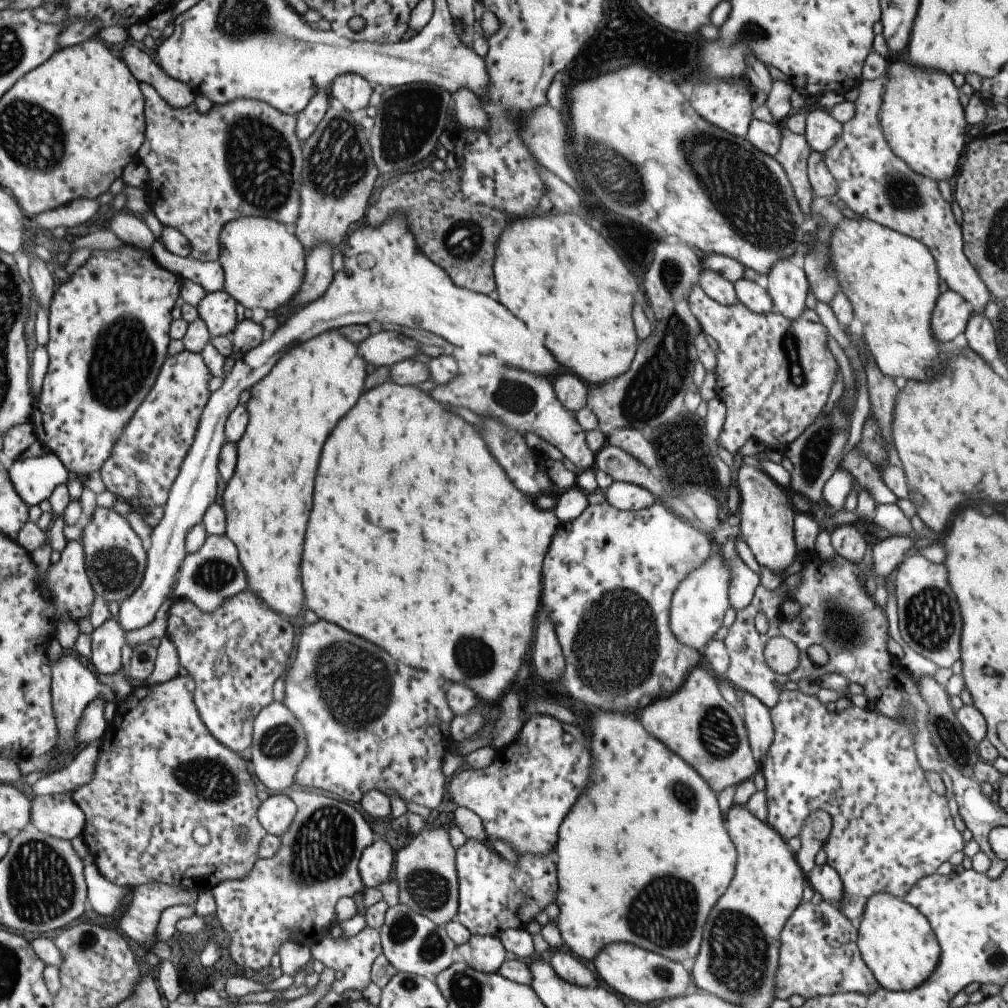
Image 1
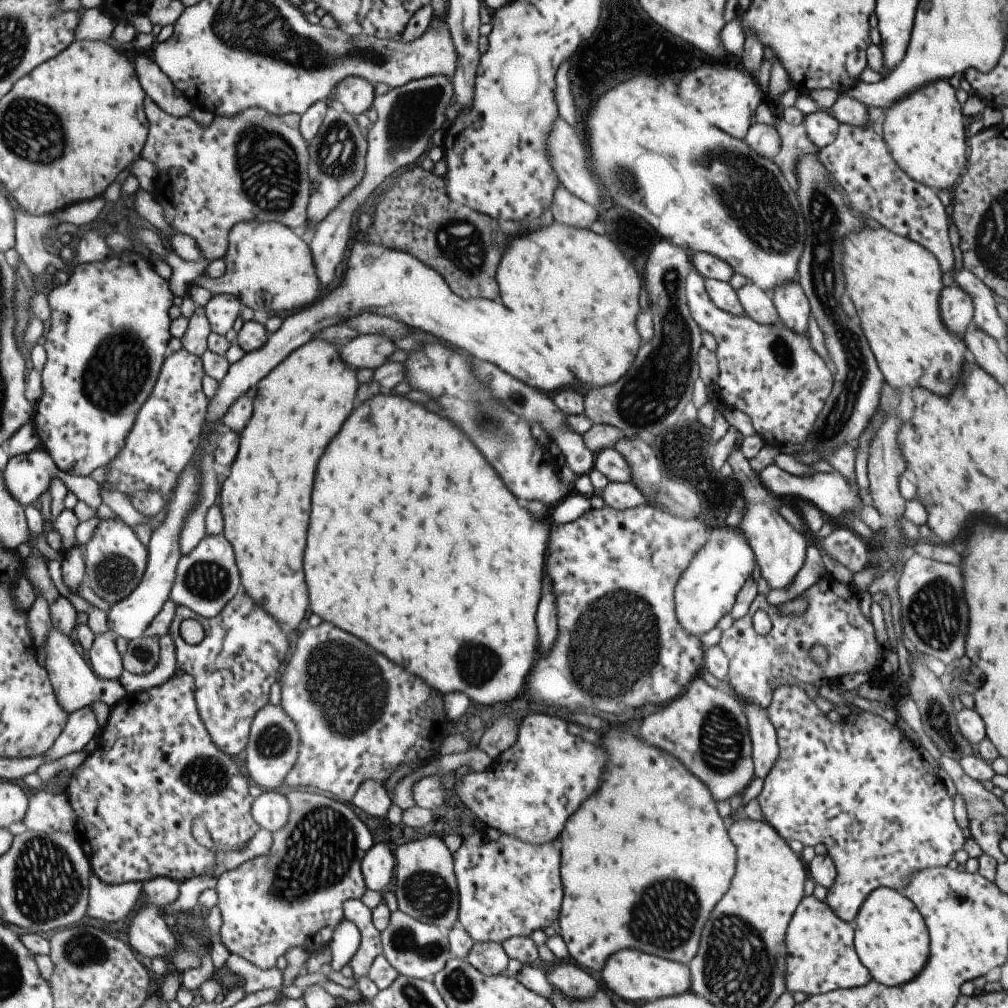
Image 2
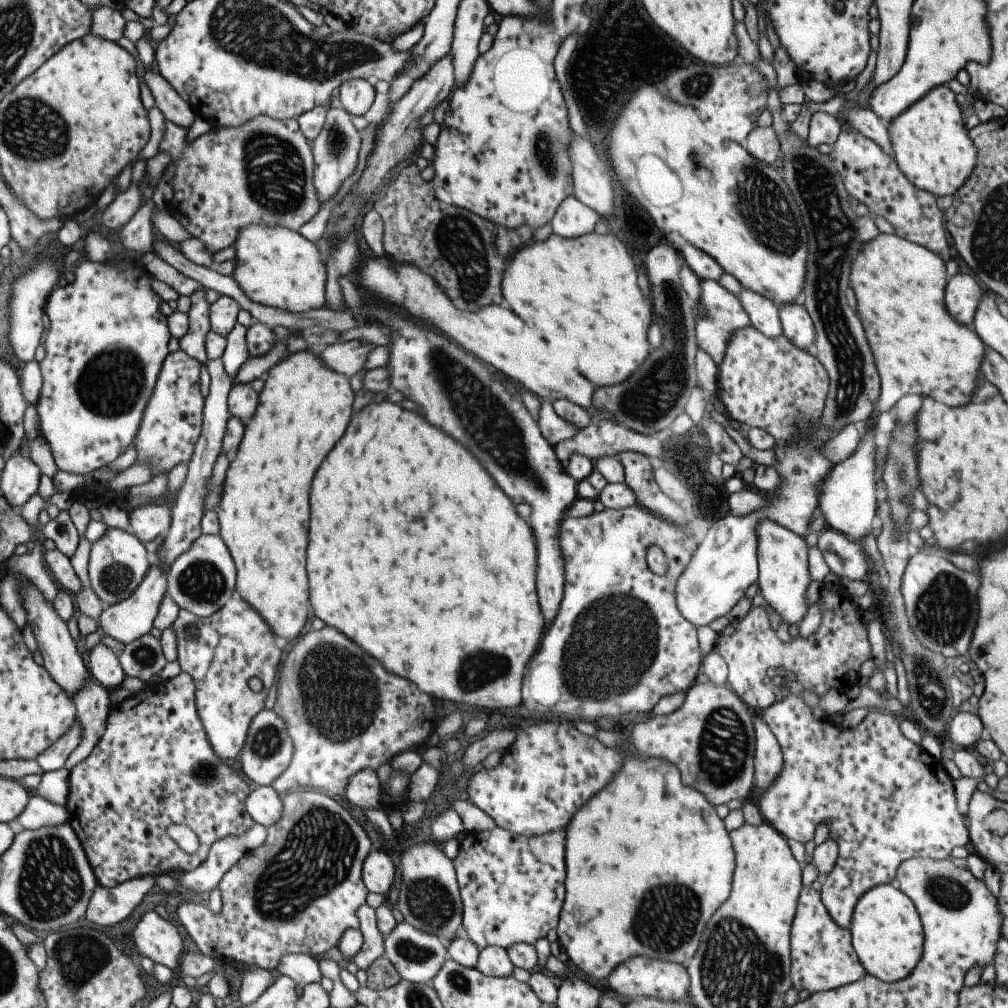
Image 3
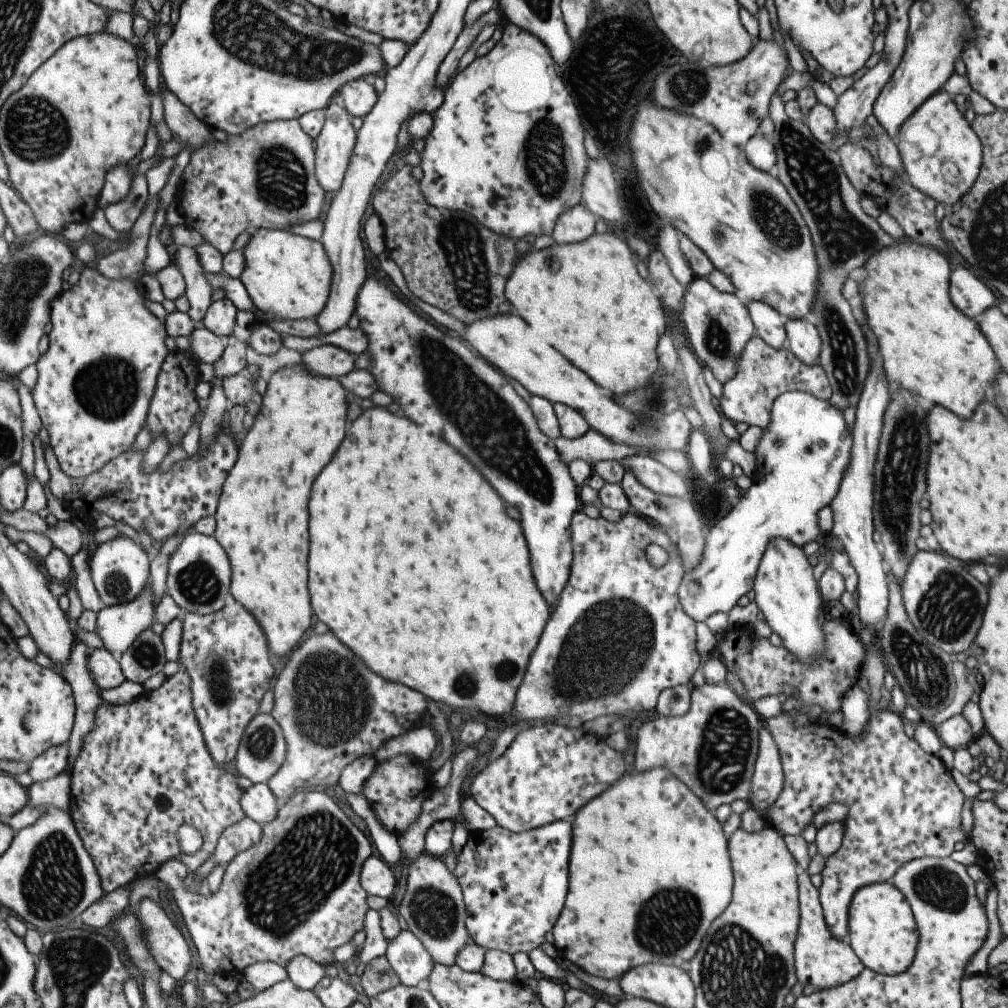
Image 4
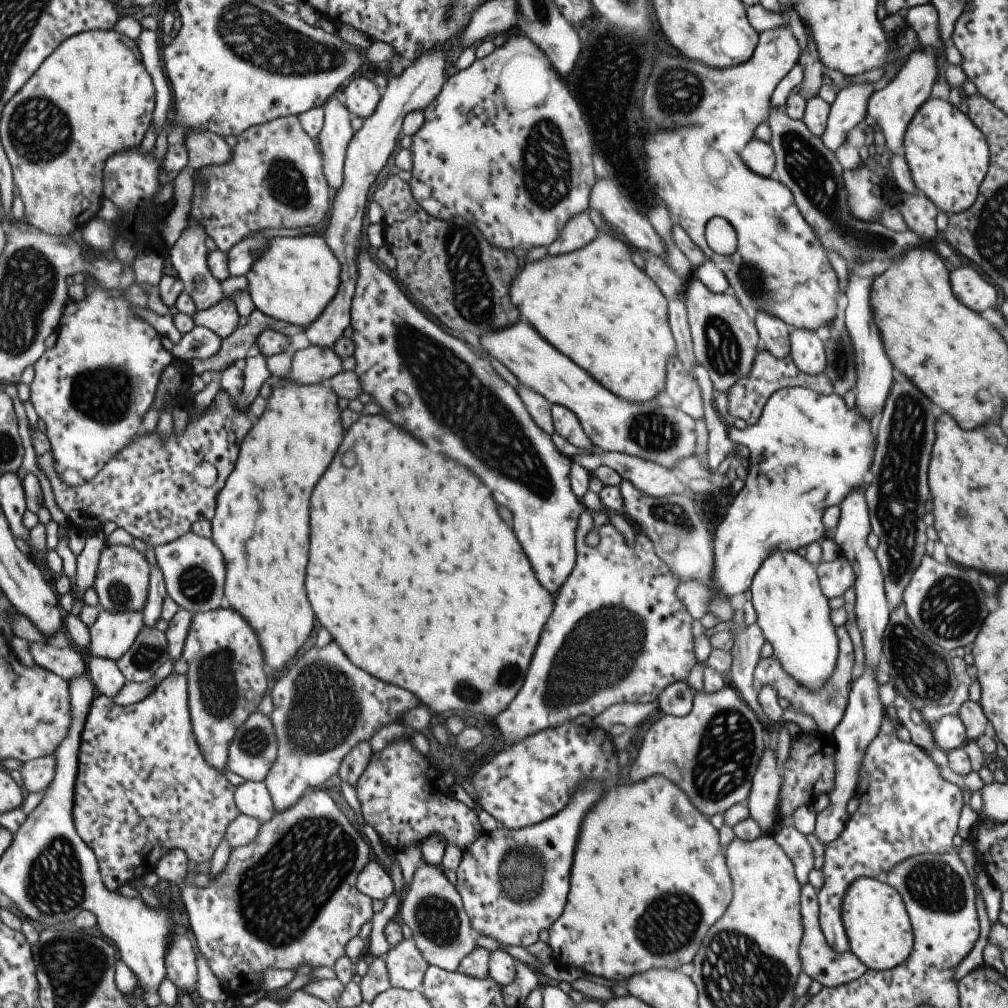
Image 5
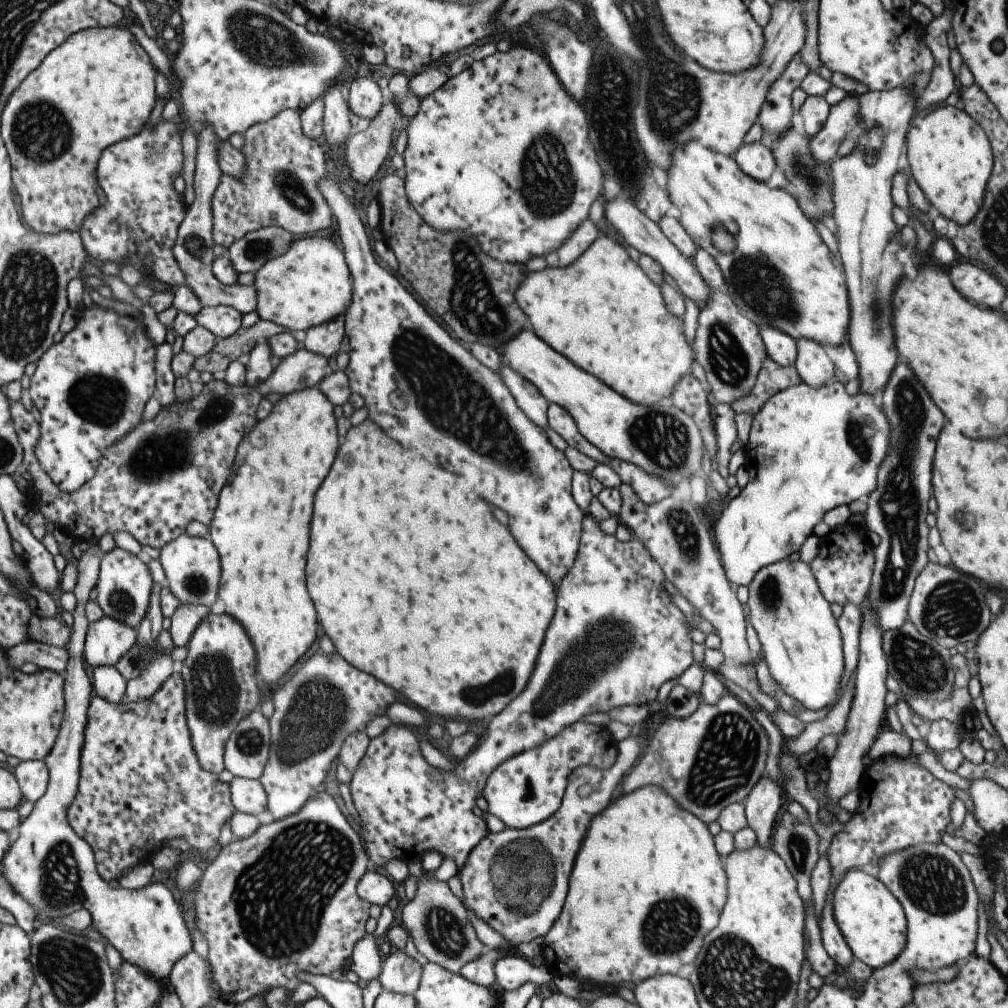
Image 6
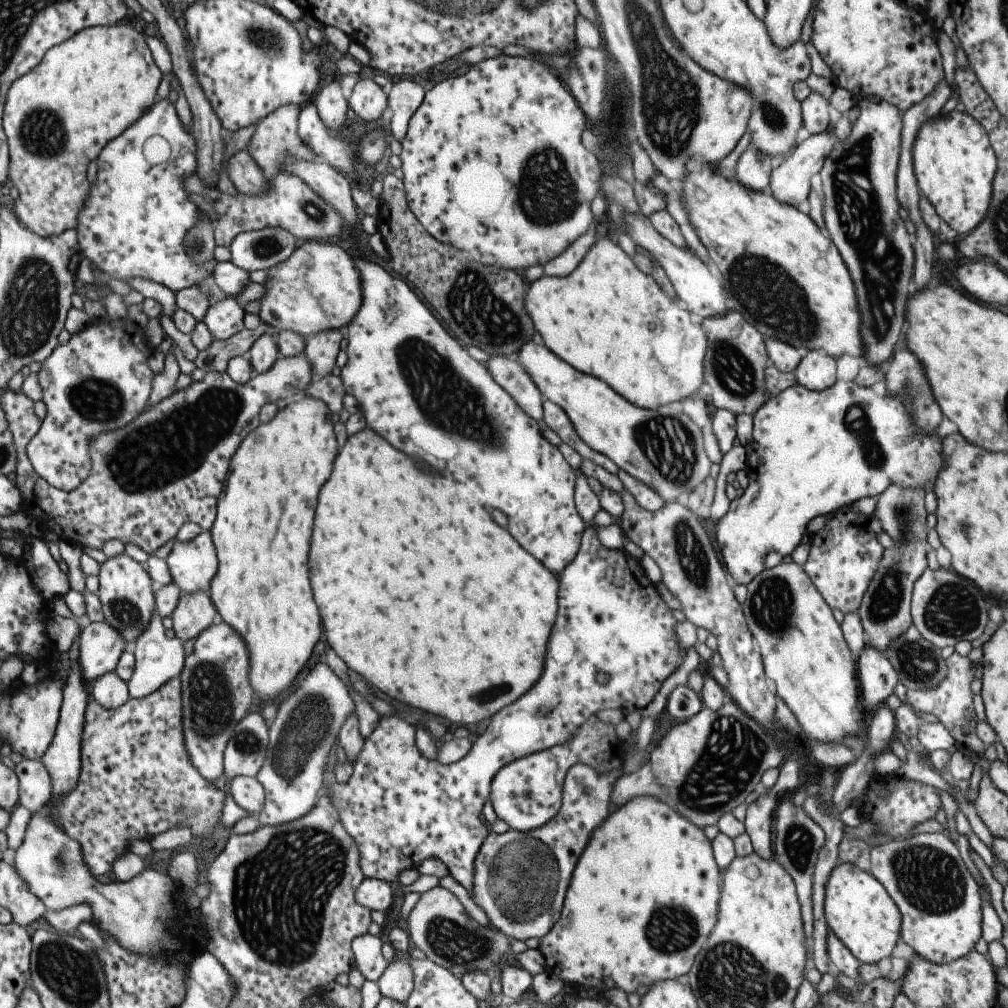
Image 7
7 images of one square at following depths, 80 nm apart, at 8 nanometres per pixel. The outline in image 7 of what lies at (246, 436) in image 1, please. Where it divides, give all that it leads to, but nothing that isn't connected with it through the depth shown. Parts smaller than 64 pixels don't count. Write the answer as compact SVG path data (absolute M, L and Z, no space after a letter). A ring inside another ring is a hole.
M301 396L294 398L287 403L282 410L278 410L277 414L265 422L260 423L255 430L247 434L243 438L239 448L235 450L235 454L230 459L227 469L227 477L223 486L223 491L219 500L217 500L216 516L211 526L210 538L216 551L217 570L215 576L211 578L211 584L207 588L208 598L215 610L223 618L222 622L227 622L245 642L247 652L249 652L249 669L247 672L247 682L254 692L256 705L269 702L273 698L277 698L283 690L287 690L293 682L293 678L297 676L297 672L301 670L301 666L305 664L305 660L309 658L315 642L319 640L321 634L321 624L319 624L319 616L317 616L317 608L315 602L311 598L311 590L309 590L309 580L307 580L307 552L309 552L309 536L311 536L311 520L313 520L313 512L315 512L315 500L317 500L317 492L321 488L321 484L327 480L329 472L331 472L331 462L337 454L337 444L335 444L335 434L333 434L333 426L330 420L331 414L327 410L327 406L321 400L315 400L311 396Z

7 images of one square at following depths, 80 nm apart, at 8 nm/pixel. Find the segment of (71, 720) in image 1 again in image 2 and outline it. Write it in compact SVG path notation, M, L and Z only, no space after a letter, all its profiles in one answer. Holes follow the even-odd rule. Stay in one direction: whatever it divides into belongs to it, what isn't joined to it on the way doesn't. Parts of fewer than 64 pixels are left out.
M52 626L50 635L48 636L45 645L40 649L41 664L47 671L47 676L58 702L59 708L69 716L76 710L82 709L84 706L89 706L92 703L105 703L107 706L112 706L126 693L124 688L118 683L118 679L105 680L99 678L92 670L90 665L87 665L81 654L72 646L73 637L65 637L60 634Z

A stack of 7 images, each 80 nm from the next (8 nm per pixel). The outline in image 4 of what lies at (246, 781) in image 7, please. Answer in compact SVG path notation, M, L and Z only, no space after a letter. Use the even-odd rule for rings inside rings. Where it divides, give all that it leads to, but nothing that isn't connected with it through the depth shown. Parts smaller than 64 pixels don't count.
M253 783L243 790L239 804L244 816L261 826L269 824L275 818L279 806L266 783Z

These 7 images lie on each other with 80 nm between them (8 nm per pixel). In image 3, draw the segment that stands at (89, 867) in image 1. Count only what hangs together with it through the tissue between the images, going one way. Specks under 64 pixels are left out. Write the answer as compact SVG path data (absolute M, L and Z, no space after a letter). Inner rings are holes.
M146 876L131 879L110 889L97 884L84 912L86 920L97 926L111 926L121 922L129 917L133 908L141 902L143 896L153 886L154 878Z

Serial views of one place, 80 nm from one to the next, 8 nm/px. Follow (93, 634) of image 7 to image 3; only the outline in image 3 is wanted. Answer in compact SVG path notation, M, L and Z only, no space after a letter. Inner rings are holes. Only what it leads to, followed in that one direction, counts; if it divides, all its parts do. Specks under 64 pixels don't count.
M156 553L150 556L151 564L146 570L142 581L137 585L137 588L121 602L112 604L108 607L103 607L98 616L98 626L101 627L103 633L121 644L127 644L151 630L153 619L158 611L159 603L166 594L166 574L168 568L163 568L159 561L155 561Z

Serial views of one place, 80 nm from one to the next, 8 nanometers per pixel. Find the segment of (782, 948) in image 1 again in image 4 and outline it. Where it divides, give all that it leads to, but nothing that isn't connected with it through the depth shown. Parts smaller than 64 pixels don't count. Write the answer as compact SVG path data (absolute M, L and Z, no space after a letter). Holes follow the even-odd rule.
M806 872L798 878L798 925L793 941L794 975L796 982L811 984L816 990L830 989L854 979L863 969L847 938L838 939L827 928L818 899L818 890L811 884Z

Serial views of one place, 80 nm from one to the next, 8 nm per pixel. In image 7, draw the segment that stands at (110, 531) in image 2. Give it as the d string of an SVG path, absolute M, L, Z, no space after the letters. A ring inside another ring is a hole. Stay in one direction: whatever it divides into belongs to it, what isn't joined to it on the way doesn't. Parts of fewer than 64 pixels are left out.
M126 553L107 558L99 564L99 589L97 591L101 612L107 626L121 634L126 648L131 648L135 638L145 632L147 622L151 622L151 614L155 613L154 585L147 572L131 560Z

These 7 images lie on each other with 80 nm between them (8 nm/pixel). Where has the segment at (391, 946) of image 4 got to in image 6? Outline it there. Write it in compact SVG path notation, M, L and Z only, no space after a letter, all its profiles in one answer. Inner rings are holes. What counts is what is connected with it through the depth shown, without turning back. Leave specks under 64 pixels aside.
M392 950L384 957L377 980L381 990L393 994L413 995L419 985L422 964L403 951Z

